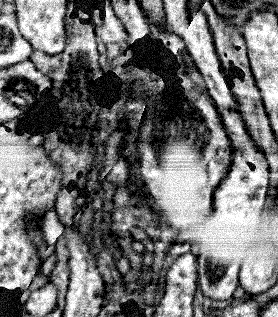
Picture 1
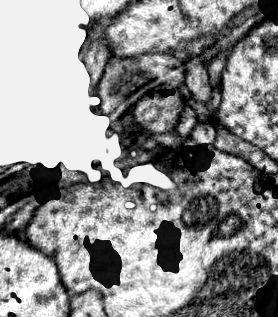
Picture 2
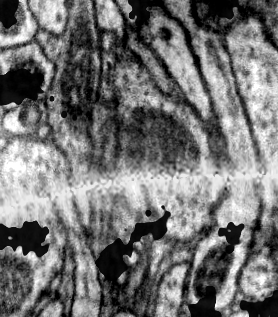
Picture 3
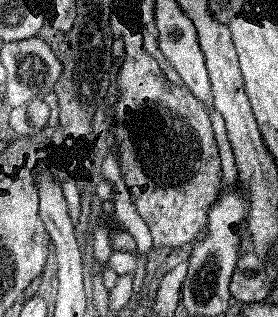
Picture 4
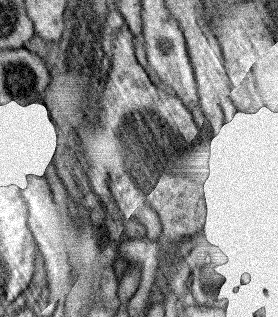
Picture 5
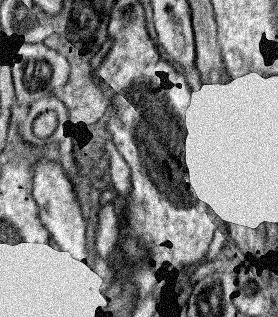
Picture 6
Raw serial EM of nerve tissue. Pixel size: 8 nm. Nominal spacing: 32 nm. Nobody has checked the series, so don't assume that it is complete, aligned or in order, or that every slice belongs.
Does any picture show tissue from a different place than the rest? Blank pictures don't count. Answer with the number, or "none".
2

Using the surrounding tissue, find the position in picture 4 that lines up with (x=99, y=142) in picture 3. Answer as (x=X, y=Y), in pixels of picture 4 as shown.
(x=108, y=139)

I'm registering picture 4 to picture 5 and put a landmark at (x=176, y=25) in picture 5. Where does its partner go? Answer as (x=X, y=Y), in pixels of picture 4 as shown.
(x=186, y=13)

